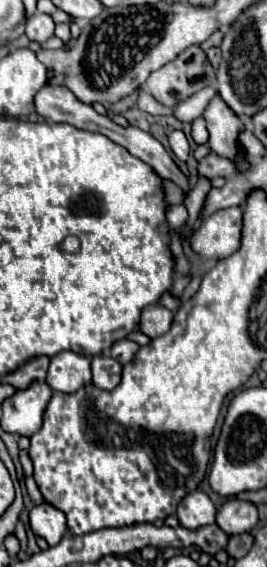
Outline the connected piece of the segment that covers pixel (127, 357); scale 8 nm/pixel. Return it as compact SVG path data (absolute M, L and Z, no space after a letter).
M120 340L120 342L116 342L114 346L112 346L112 358L116 358L120 364L128 364L132 358L134 358L134 354L136 354L136 350L138 350L138 344L136 342L132 342L132 340Z

